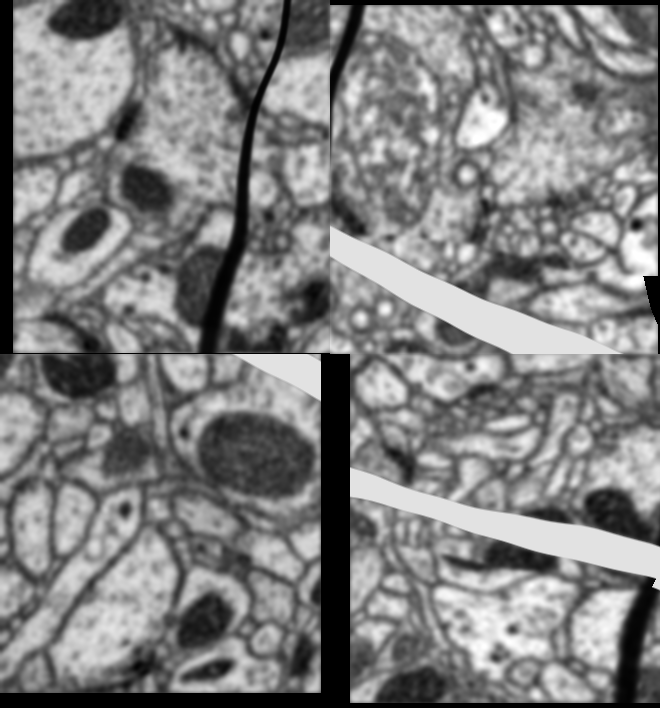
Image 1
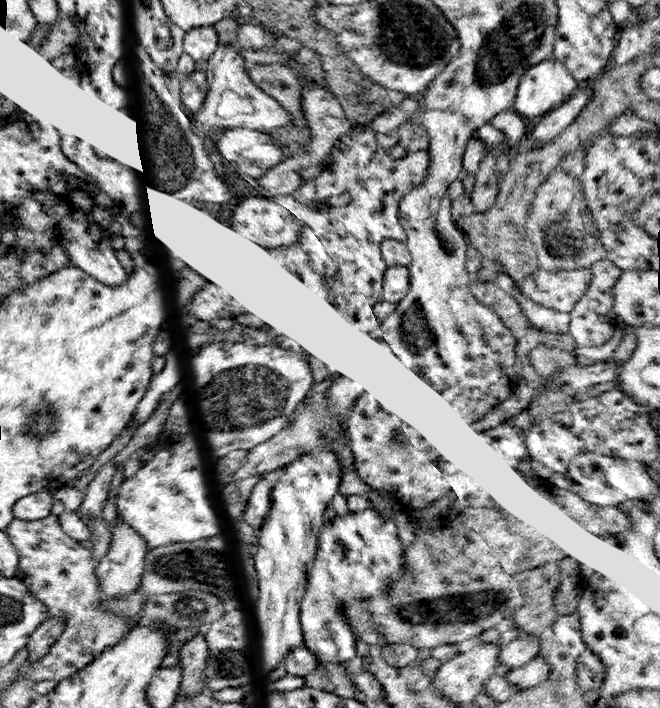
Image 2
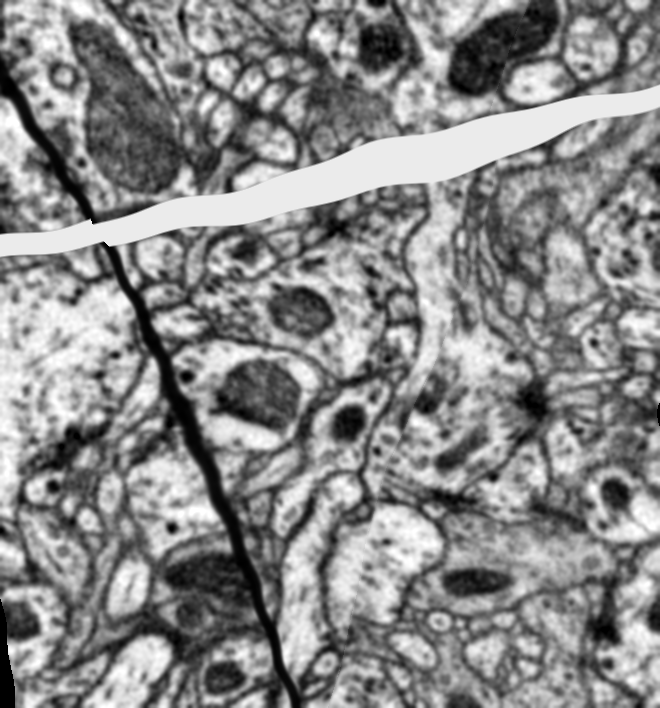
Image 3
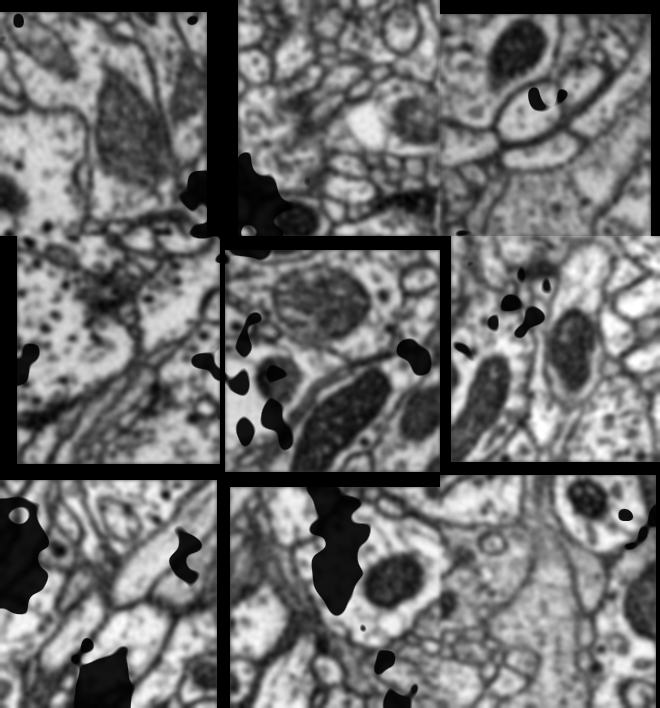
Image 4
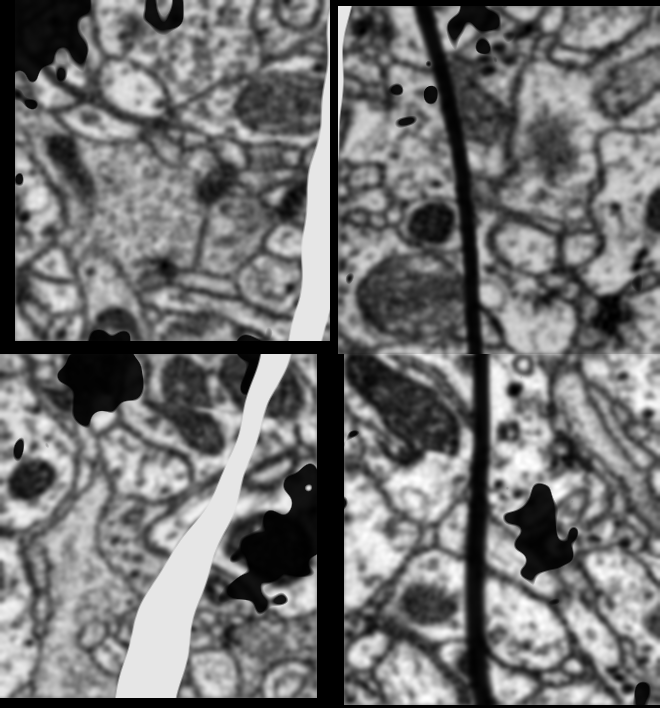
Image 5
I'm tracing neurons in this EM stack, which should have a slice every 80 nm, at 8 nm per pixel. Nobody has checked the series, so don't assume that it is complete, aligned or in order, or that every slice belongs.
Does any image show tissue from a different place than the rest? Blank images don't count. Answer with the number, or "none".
1

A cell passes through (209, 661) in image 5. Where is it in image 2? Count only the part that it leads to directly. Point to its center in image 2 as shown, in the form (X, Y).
(461, 678)

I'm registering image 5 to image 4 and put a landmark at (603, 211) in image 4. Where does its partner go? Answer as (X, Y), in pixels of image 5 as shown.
(57, 184)

